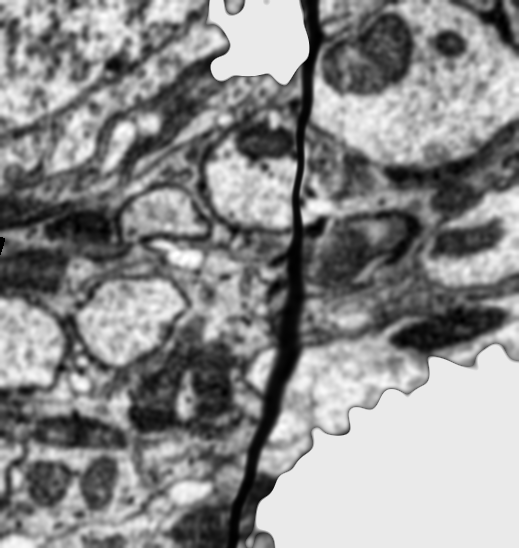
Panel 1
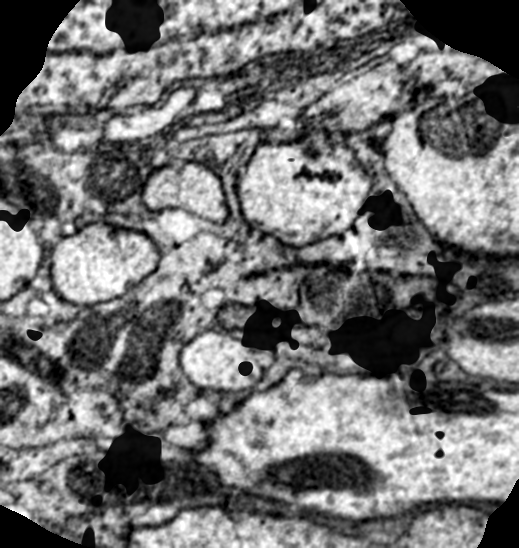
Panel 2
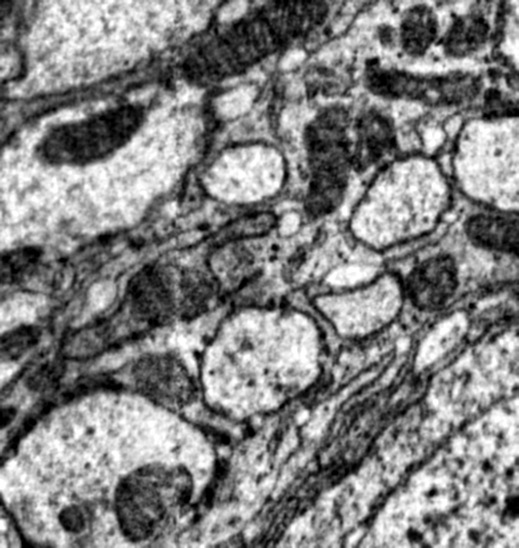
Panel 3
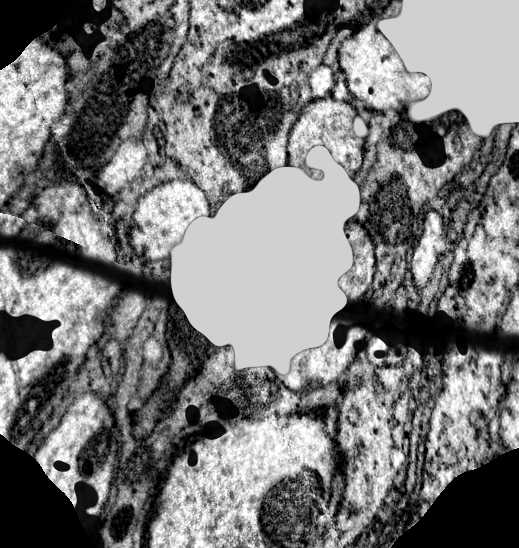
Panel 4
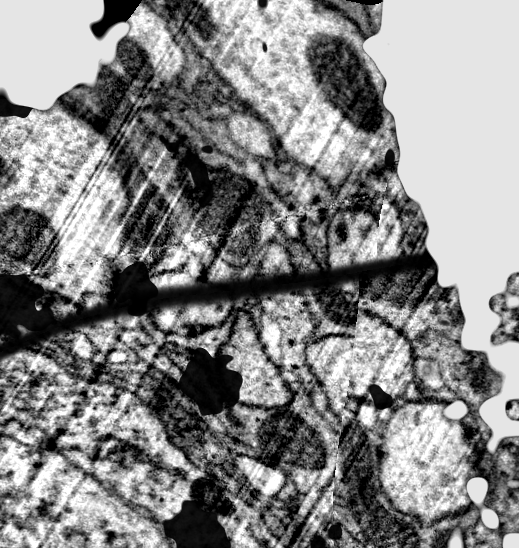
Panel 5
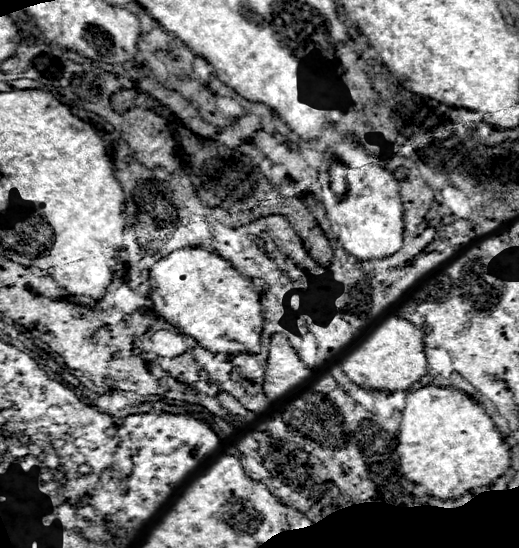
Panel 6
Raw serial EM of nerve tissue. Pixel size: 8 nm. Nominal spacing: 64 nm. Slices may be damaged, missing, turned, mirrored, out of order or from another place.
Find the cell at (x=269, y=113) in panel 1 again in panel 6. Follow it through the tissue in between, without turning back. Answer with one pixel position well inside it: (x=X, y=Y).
(x=197, y=291)

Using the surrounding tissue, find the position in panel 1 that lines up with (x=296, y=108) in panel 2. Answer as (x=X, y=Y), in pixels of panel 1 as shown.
(x=236, y=106)

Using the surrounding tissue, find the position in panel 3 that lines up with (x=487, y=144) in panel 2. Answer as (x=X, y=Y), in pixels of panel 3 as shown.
(x=123, y=497)

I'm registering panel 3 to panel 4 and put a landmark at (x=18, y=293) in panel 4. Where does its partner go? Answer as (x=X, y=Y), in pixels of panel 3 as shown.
(x=15, y=176)

